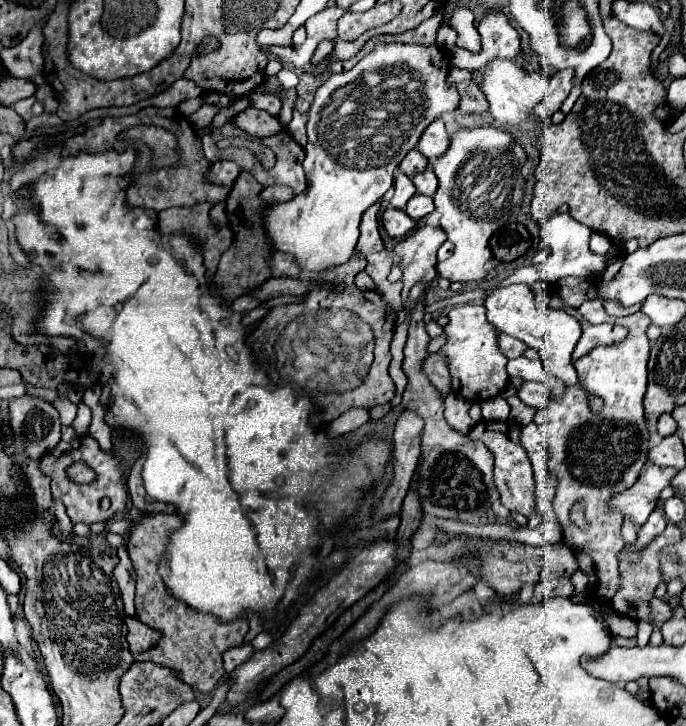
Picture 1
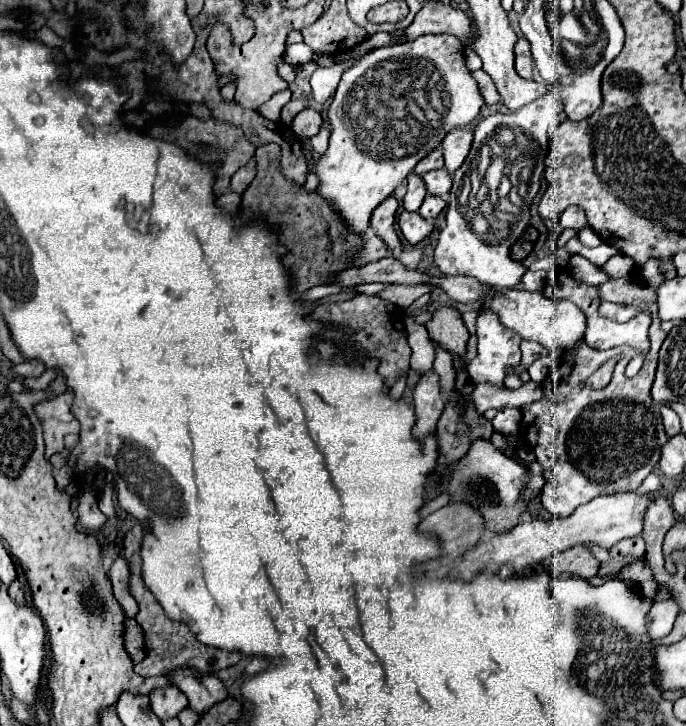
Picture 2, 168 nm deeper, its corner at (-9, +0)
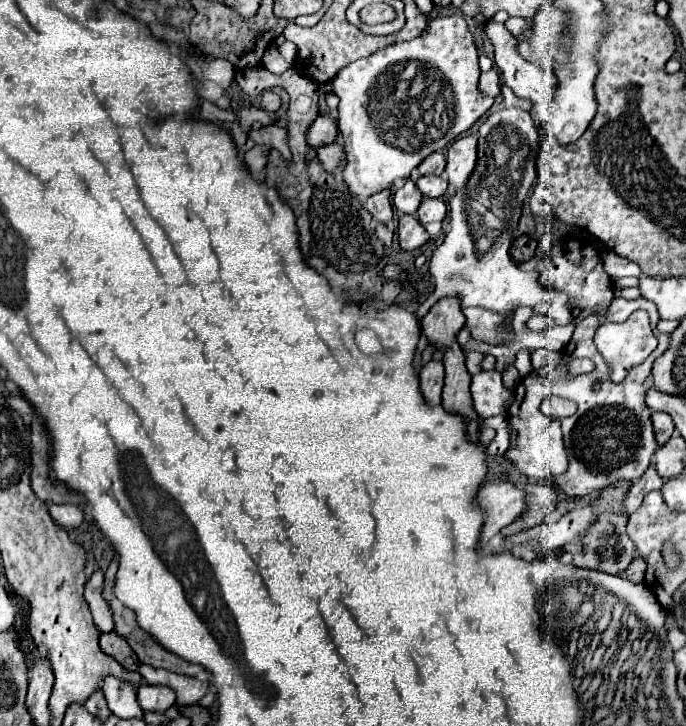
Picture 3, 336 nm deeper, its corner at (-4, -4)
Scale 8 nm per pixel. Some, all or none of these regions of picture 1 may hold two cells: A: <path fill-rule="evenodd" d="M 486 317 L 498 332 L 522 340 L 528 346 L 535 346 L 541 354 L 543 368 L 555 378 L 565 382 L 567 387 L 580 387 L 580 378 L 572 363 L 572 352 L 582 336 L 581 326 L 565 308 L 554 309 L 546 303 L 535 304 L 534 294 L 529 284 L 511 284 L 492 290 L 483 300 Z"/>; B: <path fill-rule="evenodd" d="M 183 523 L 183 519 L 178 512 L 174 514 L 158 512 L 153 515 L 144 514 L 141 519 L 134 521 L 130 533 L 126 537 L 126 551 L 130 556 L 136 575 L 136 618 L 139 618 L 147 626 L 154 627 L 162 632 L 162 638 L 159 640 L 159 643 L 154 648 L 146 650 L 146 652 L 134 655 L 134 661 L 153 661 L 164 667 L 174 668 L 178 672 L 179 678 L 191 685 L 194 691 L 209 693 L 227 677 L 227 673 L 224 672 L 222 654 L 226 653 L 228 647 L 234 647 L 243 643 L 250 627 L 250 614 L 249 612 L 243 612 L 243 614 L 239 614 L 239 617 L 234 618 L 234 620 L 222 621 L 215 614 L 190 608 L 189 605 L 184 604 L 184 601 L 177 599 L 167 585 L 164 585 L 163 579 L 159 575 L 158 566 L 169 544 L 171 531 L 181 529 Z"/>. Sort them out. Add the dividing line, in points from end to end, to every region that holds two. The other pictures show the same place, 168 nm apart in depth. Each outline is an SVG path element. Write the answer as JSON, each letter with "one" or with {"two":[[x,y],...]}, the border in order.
{"A":"one","B":"one"}

